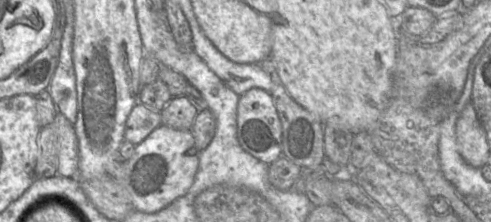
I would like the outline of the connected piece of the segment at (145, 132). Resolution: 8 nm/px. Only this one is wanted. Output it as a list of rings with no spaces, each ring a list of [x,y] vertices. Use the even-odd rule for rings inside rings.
[[[137,102],[126,121],[125,140],[138,145],[161,124],[161,112]]]

